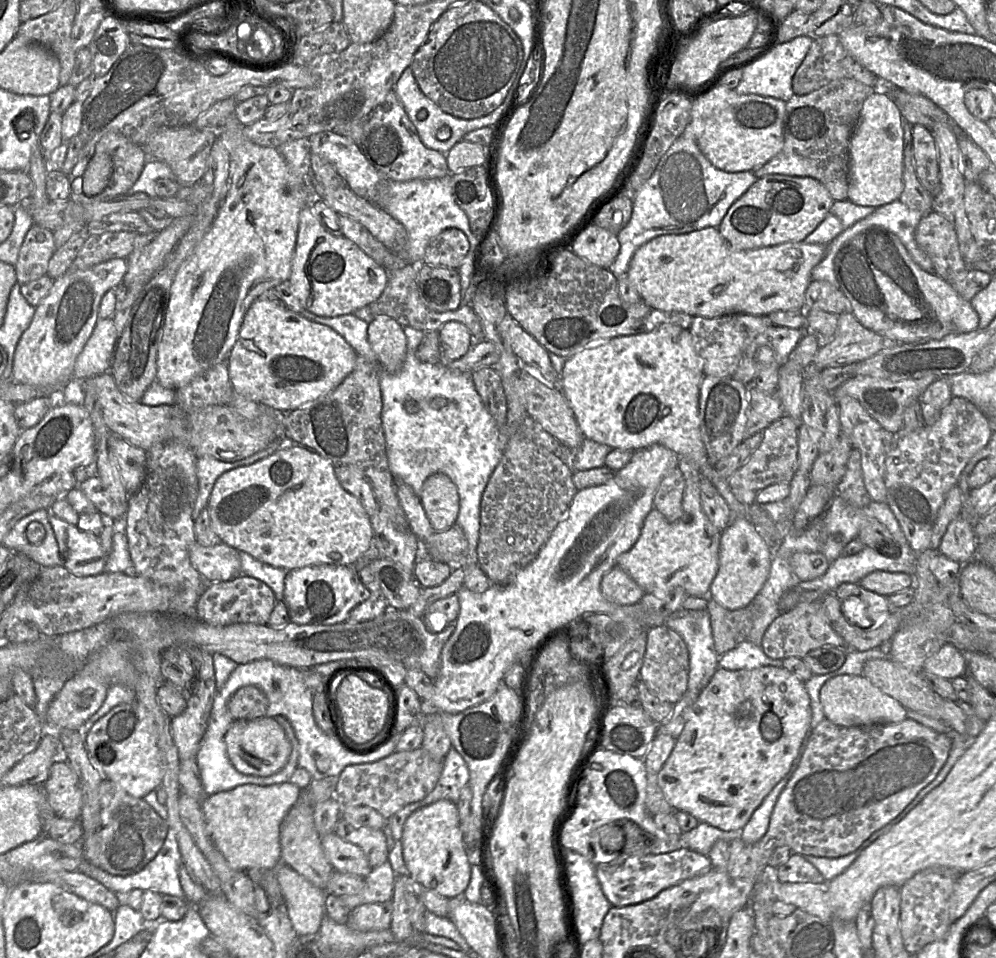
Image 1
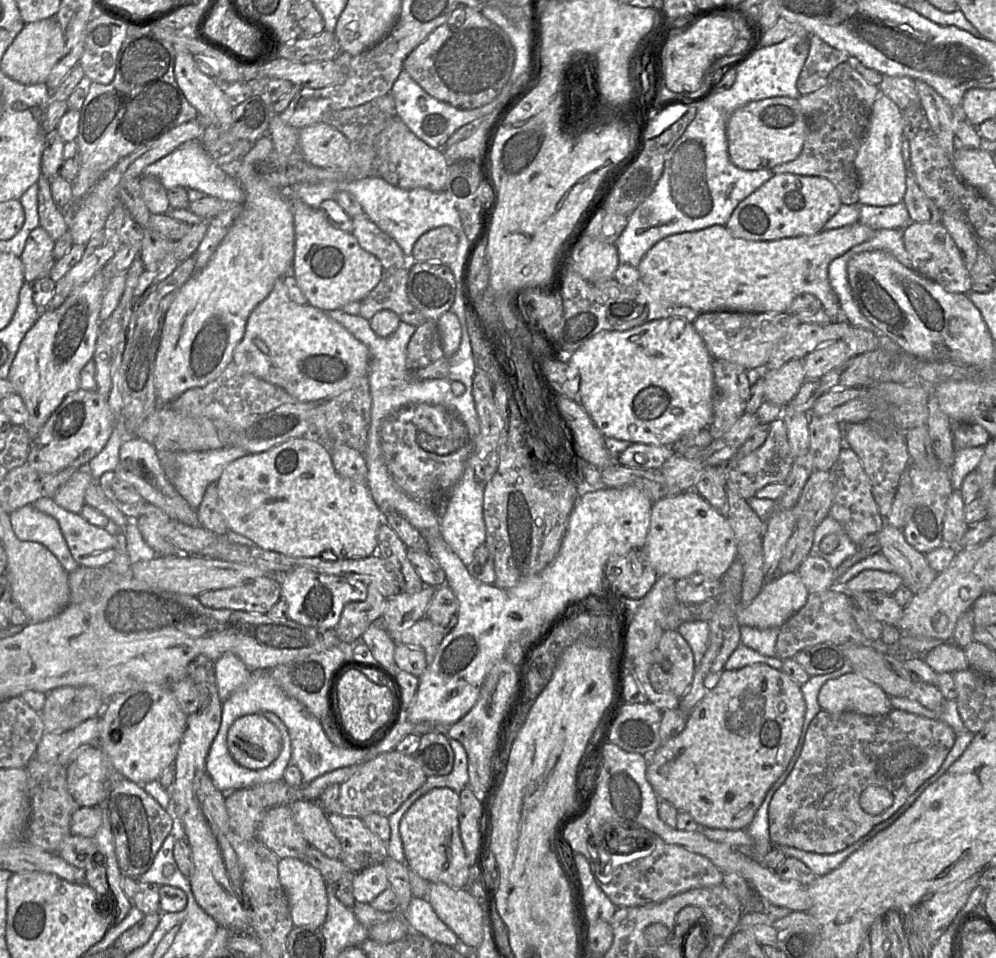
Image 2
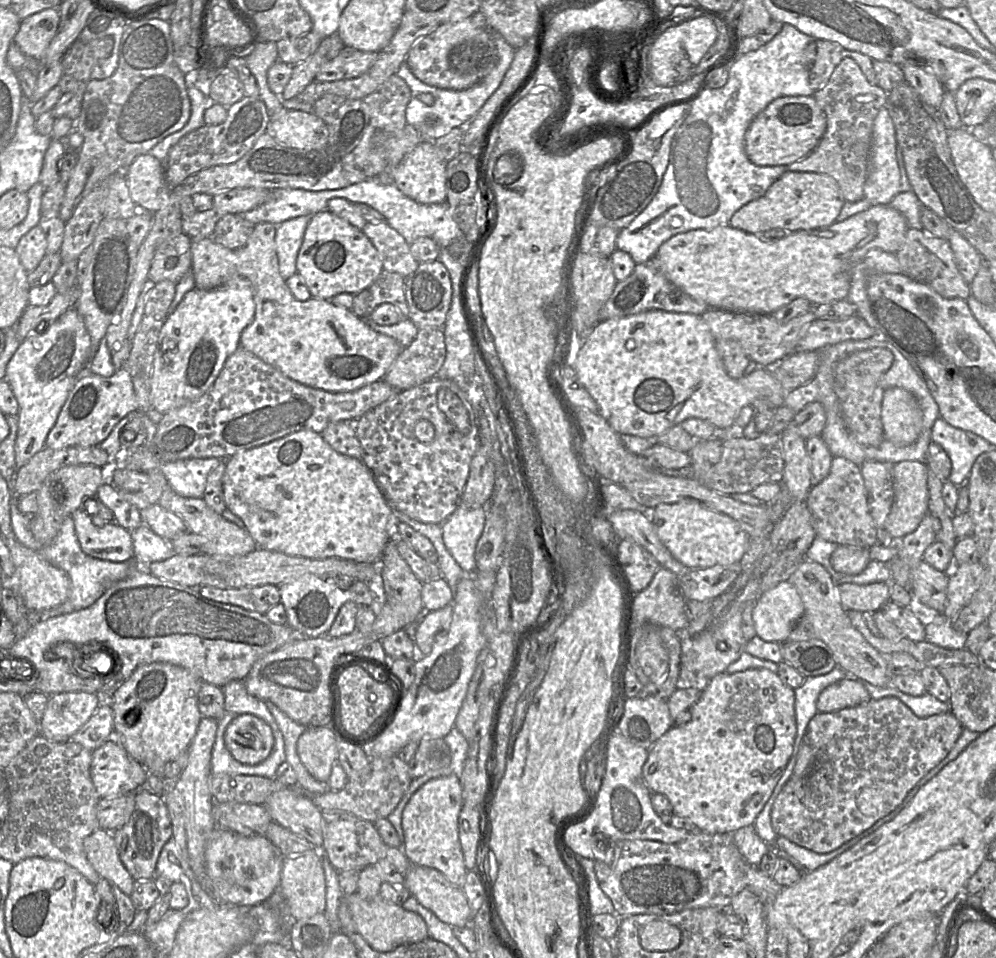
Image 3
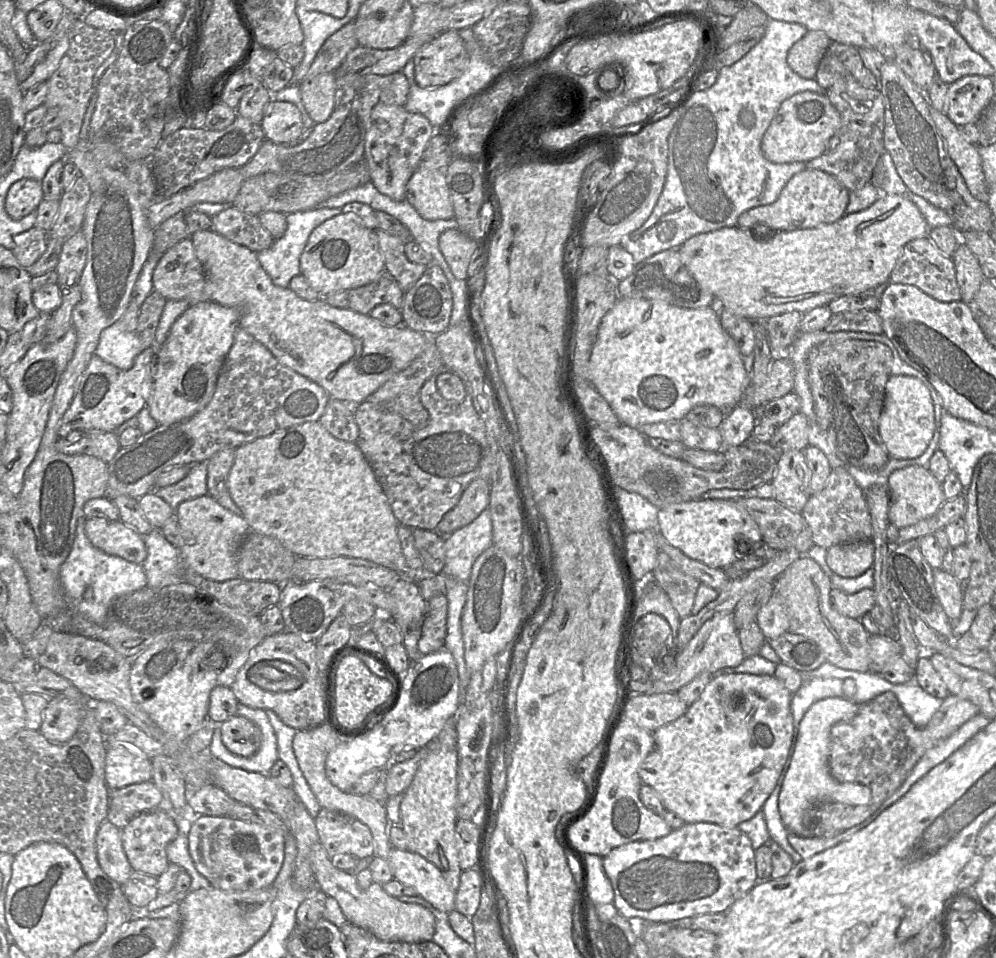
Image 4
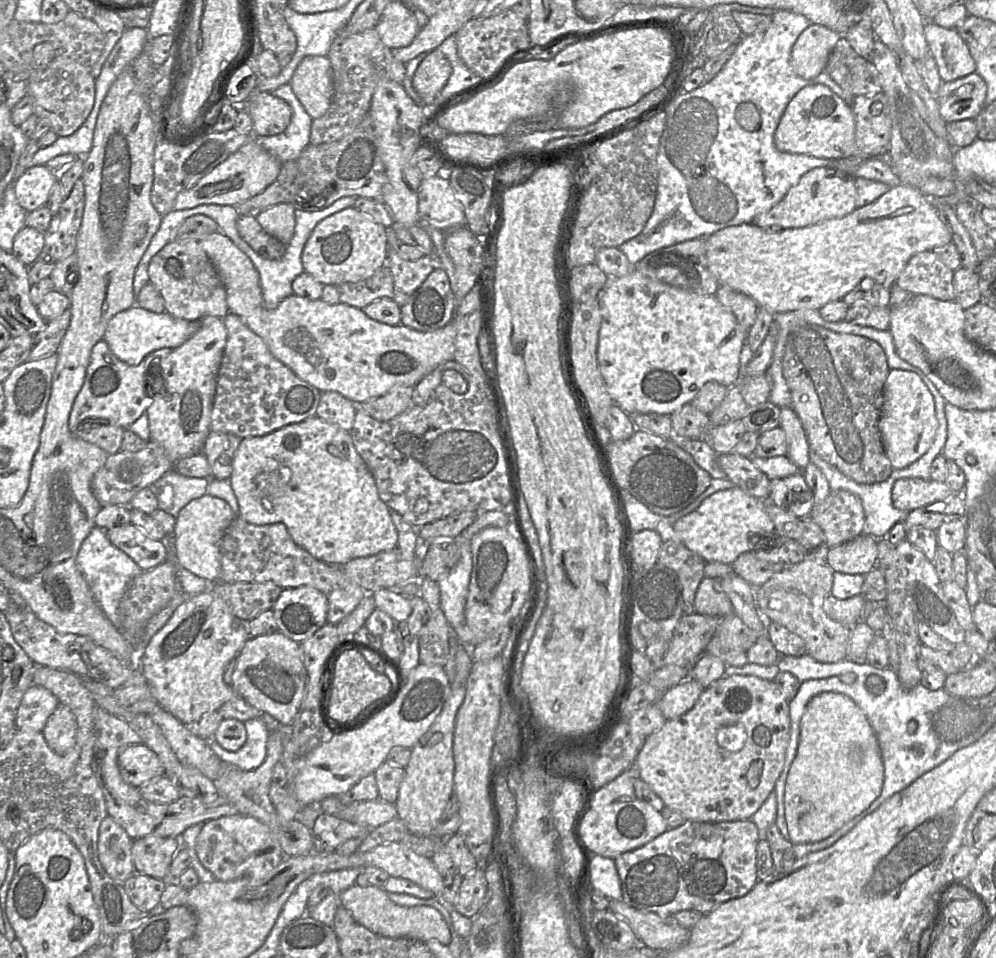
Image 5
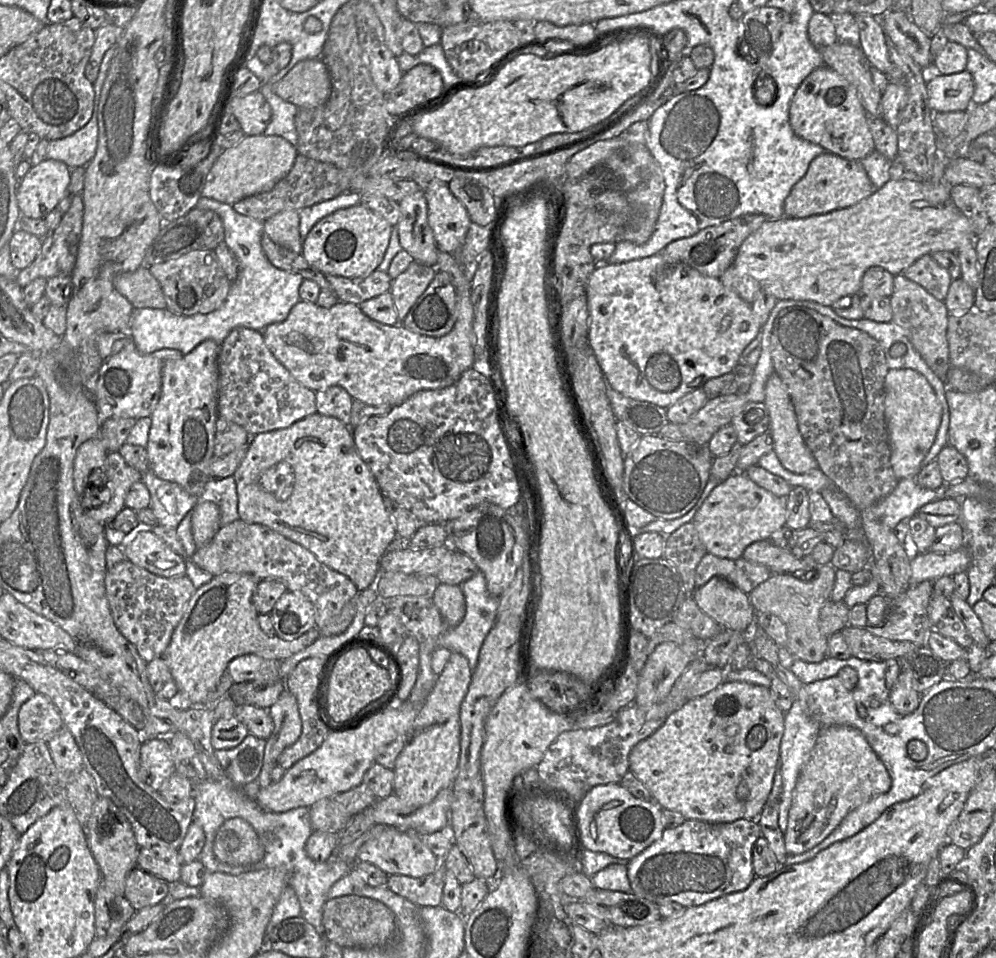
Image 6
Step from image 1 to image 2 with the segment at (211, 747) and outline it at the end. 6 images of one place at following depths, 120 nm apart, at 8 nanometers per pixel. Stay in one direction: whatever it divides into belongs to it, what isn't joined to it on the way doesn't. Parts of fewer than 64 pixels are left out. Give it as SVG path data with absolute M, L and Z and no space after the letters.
M263 712L257 714L262 714L279 730L282 737L282 748L280 754L266 768L251 770L240 766L235 762L227 748L227 733L229 728L227 728L227 722L225 722L225 724L223 722L216 742L214 743L212 748L210 747L209 749L205 765L206 773L211 778L213 785L222 793L228 793L235 790L252 787L258 784L282 780L285 769L291 763L291 740L287 727L285 726L283 721L273 712Z

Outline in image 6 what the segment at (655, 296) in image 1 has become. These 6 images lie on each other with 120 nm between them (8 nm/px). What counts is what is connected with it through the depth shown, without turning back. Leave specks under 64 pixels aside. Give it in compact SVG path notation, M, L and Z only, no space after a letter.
M918 178L901 180L890 179L881 188L876 189L870 196L850 207L800 219L789 217L767 219L755 232L743 241L738 249L733 265L736 266L739 271L756 279L760 288L771 293L777 300L811 300L824 306L831 306L841 298L847 298L848 301L851 296L859 294L862 277L869 268L880 267L890 272L893 276L896 276L902 274L905 269L911 266L923 255L931 254L936 251L952 251L956 253L960 246L970 244L971 241L975 242L976 237L974 237L971 223L951 200L949 186L950 185L946 183L945 185L934 186L931 183L922 181Z

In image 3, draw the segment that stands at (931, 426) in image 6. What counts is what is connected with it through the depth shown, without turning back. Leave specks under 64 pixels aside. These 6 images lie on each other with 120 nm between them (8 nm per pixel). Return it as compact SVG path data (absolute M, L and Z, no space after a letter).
M892 387L884 391L881 404L884 439L896 446L909 446L918 438L923 414L915 396L909 391Z

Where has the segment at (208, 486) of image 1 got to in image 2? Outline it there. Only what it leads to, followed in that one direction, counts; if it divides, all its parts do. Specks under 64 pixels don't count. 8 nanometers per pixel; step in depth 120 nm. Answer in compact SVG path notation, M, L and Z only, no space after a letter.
M227 447L199 452L160 453L160 458L162 467L176 490L193 509L197 509L203 500L207 487L219 479L231 462L246 454L248 454L247 451L242 448Z

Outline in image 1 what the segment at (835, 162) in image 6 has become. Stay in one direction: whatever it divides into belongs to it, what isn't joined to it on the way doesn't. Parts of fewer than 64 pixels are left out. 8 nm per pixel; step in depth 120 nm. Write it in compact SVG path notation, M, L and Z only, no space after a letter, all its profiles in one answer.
M765 175L732 204L718 230L728 247L739 251L803 242L827 217L833 203L827 188L816 179Z

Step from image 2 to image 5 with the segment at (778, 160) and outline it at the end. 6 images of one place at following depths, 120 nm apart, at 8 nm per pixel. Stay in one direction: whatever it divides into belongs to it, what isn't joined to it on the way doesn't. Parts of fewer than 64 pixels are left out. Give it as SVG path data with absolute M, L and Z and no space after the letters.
M822 84L802 88L788 103L774 133L779 151L841 159L855 153L855 118L850 105Z

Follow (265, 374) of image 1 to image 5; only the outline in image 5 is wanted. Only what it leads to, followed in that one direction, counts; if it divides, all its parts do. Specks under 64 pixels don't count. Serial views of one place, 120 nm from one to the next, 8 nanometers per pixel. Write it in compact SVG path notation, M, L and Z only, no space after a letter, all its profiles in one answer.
M217 230L201 240L201 247L216 268L226 290L230 313L235 314L268 346L271 353L302 380L320 392L338 392L356 406L381 397L401 386L415 386L440 364L453 360L456 328L453 319L443 328L422 332L403 324L391 326L371 319L363 309L344 303L328 304L294 293L276 308L264 306L260 277L250 258L223 232Z

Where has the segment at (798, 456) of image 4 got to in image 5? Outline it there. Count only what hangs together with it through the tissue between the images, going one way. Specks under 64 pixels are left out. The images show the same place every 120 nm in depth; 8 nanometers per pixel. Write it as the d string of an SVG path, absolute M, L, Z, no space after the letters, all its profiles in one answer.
M803 472L771 481L769 500L796 516L808 516L814 506L813 494Z

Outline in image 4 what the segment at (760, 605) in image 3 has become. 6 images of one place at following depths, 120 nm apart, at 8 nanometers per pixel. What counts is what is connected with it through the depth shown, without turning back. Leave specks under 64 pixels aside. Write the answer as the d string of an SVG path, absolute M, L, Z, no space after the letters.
M773 593L757 615L757 624L767 641L789 631L789 621L780 596Z

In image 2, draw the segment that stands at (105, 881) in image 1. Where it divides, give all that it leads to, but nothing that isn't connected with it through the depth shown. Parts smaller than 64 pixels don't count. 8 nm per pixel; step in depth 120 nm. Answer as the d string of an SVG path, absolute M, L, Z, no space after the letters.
M169 834L159 849L149 870L137 878L138 883L154 883L159 887L169 885L183 890L193 902L196 902L191 889L190 878L185 877L177 868L174 859L175 837Z

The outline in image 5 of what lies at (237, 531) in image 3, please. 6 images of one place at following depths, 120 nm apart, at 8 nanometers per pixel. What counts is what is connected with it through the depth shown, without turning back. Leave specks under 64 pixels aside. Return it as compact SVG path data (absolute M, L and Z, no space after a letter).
M208 494L184 506L176 517L172 536L172 559L177 566L208 582L218 581L221 574L220 542L235 518L236 514L226 501Z

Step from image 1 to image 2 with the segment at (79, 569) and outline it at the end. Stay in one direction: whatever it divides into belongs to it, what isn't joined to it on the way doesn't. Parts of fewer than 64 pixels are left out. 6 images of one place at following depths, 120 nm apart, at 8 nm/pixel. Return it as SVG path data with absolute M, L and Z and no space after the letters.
M40 498L32 505L58 521L68 548L79 567L99 568L113 562L117 538L106 528L90 524L80 513L65 510L57 505L53 498Z

